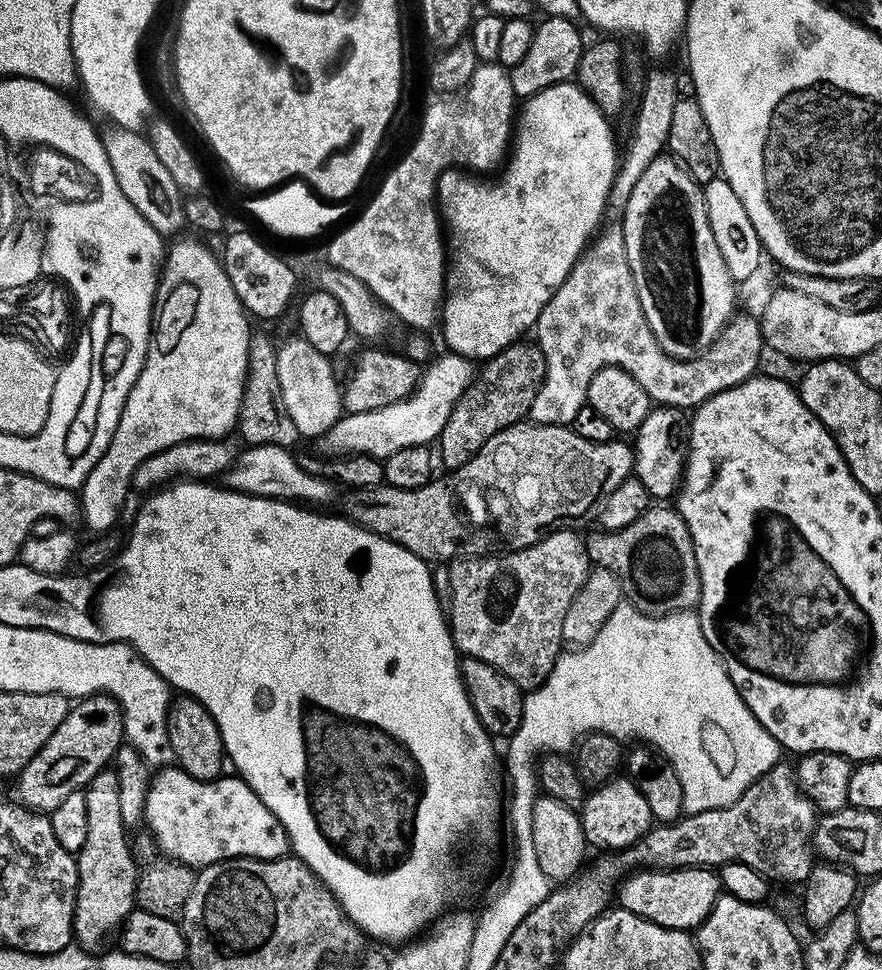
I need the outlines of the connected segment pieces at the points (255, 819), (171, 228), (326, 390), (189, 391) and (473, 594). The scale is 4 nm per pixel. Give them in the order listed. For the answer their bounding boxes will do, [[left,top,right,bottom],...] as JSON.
[[143,766,290,870],[102,126,186,238],[276,338,345,437],[78,240,253,534],[446,530,590,690]]

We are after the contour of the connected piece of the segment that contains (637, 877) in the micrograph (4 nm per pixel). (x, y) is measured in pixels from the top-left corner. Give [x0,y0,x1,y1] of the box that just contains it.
[618,868,720,932]

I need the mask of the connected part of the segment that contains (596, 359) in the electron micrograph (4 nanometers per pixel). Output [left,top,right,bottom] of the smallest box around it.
[527,223,766,425]

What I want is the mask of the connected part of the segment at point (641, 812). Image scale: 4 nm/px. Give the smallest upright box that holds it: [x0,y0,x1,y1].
[578,774,654,853]

